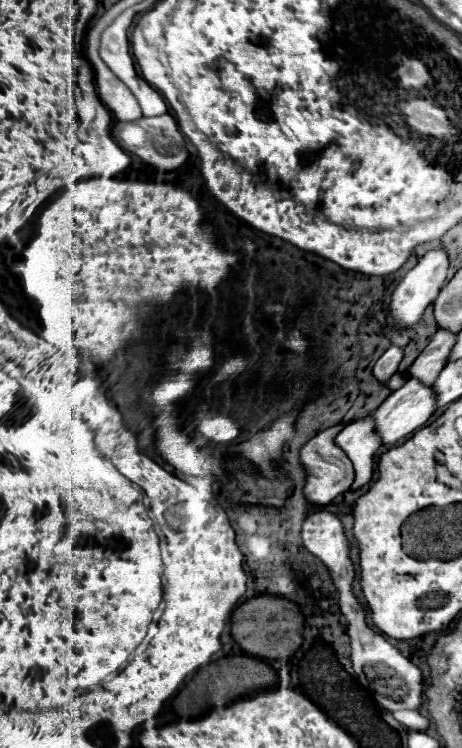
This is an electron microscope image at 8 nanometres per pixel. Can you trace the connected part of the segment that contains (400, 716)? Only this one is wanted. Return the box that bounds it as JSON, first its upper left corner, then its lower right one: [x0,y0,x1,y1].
[392,710,428,732]

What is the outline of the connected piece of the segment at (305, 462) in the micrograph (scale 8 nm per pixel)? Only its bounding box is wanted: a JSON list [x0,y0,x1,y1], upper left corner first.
[300,424,354,506]

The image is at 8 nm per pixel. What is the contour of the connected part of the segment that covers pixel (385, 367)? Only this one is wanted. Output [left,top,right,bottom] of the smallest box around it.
[374,346,402,382]

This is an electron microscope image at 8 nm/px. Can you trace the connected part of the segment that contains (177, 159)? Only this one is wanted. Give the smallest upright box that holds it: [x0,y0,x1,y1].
[130,114,186,170]

